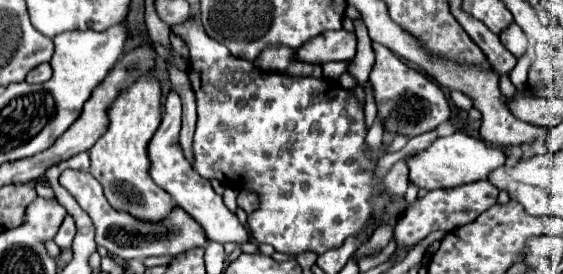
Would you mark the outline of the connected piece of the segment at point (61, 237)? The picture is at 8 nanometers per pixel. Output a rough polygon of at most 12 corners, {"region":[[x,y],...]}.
{"region":[[66,214],[54,242],[70,248],[76,224]]}

